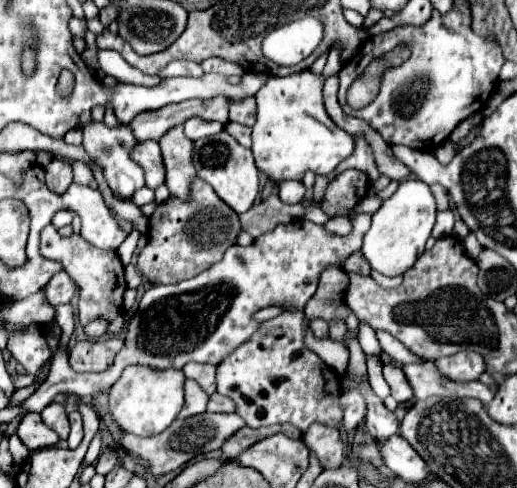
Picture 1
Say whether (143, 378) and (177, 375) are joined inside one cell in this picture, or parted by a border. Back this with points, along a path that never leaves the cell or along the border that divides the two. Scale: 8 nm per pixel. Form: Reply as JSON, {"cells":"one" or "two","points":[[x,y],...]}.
{"cells":"one","points":[[160,385]]}

